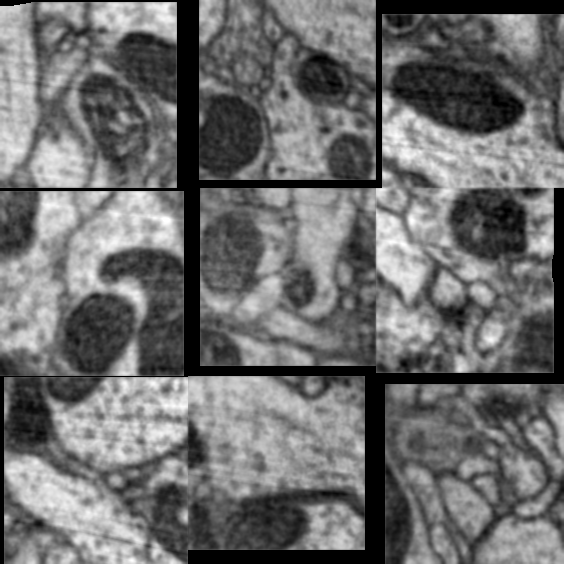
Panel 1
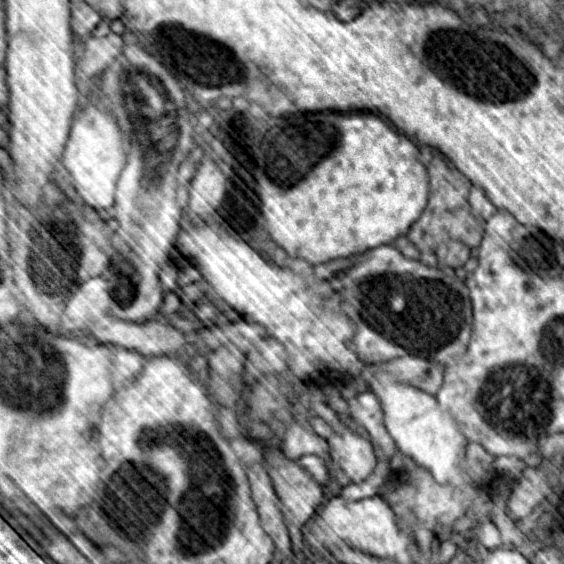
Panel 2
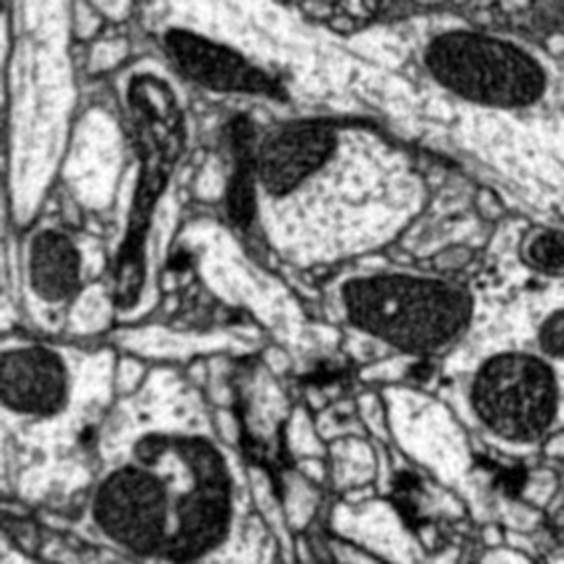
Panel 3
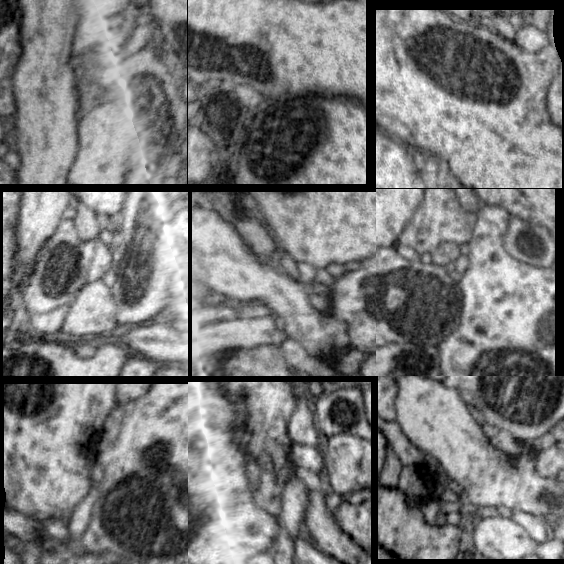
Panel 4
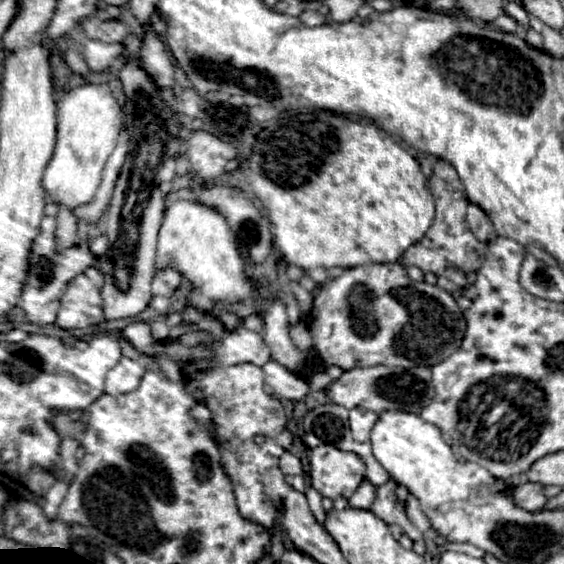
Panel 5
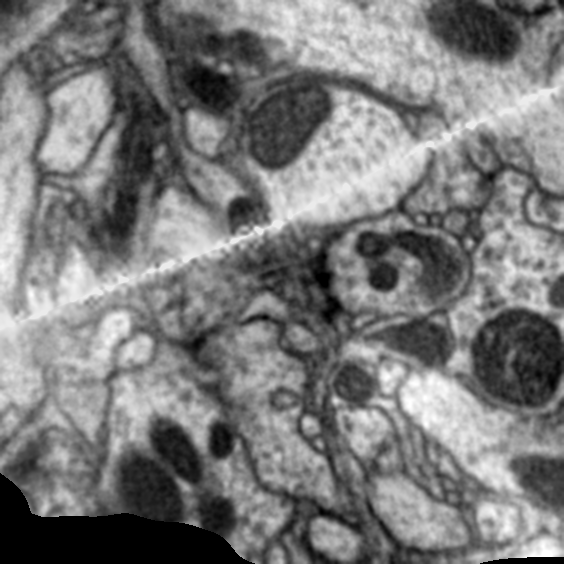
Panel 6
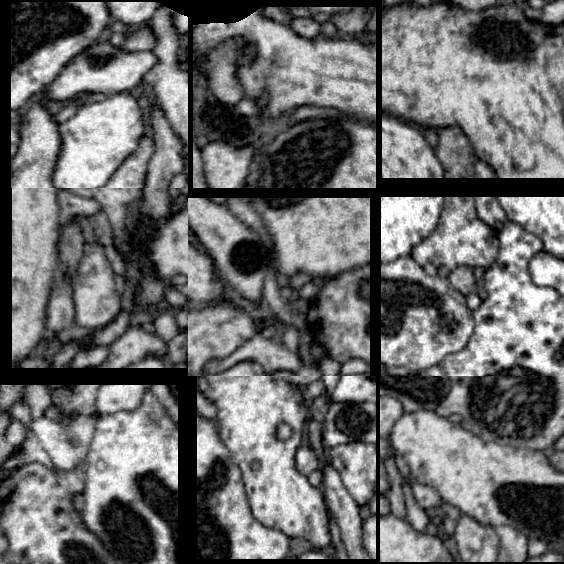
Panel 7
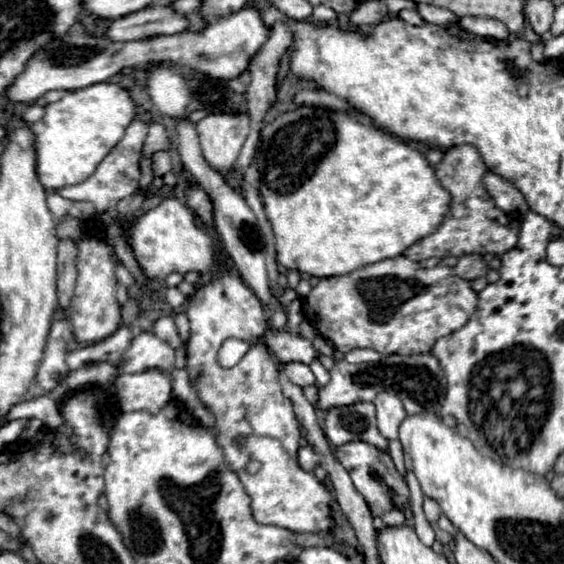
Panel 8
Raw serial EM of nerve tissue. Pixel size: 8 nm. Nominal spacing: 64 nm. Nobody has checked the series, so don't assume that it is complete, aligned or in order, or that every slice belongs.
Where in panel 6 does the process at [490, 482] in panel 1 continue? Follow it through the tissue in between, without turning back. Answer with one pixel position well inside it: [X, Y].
[311, 426]

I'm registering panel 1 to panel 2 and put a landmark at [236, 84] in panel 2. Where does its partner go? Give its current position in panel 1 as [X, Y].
[198, 467]

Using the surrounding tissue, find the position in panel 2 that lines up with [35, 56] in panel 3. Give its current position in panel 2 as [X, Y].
[32, 54]

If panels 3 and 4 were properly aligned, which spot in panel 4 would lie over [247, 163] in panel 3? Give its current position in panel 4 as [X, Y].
[232, 146]

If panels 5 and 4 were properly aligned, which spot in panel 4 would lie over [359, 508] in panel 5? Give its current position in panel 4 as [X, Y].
[388, 491]

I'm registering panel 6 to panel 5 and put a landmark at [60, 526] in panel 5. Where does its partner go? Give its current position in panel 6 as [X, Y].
[94, 508]

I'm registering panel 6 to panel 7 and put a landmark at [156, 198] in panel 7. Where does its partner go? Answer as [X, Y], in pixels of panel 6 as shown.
[136, 178]

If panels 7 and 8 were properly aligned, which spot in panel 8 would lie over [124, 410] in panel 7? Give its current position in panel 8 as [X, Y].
[146, 405]

